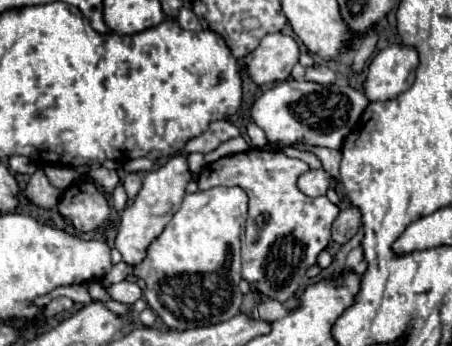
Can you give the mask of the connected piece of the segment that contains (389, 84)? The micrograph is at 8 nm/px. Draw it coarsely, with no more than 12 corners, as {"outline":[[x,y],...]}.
{"outline":[[392,44],[372,60],[364,82],[370,102],[414,84],[418,50]]}

